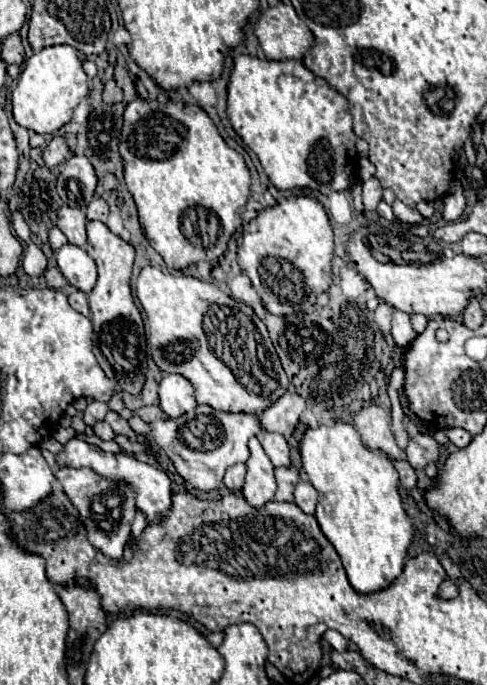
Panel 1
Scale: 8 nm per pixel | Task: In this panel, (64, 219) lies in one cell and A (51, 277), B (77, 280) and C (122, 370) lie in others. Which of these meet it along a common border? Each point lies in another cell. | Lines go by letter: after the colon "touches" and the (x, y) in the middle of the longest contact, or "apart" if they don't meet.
A: apart
B: touches (76, 245)
C: touches (86, 233)

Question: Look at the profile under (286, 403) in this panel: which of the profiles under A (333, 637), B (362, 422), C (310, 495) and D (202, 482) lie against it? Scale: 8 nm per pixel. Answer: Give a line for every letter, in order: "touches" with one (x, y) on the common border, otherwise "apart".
A: apart
B: apart
C: apart
D: touches (258, 423)

